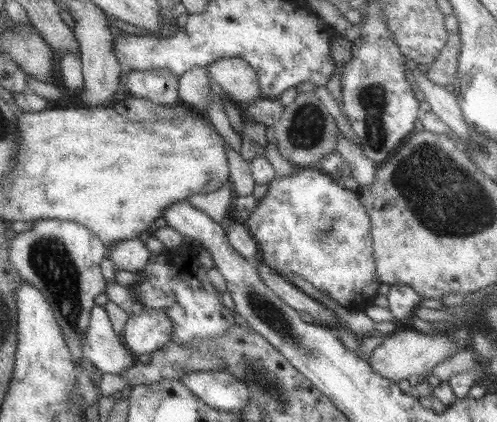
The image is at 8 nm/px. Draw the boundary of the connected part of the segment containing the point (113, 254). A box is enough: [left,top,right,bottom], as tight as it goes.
[107,238,153,272]

